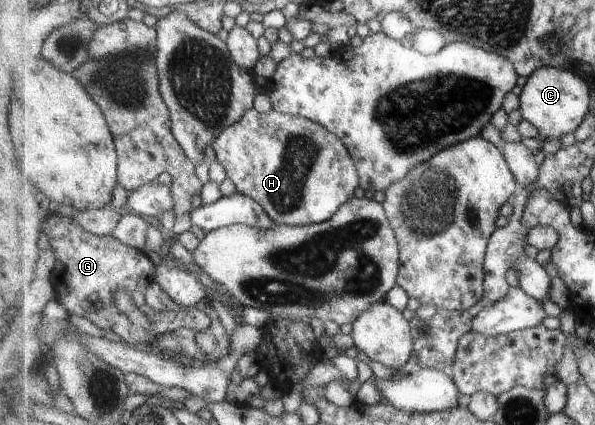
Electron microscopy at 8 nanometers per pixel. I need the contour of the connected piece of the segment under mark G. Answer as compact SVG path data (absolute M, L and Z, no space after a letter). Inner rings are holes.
M53 212L43 223L46 246L55 255L54 265L44 273L43 287L51 294L56 312L85 317L100 329L113 331L130 344L152 348L151 343L160 334L189 328L196 332L210 329L211 317L195 307L179 311L155 311L146 300L149 283L154 282L156 266L142 250L127 245L113 236L98 236L85 231L74 218ZM125 287L135 305L153 321L149 329L137 327L117 305L115 293Z

